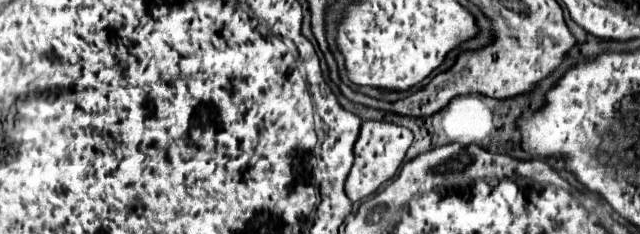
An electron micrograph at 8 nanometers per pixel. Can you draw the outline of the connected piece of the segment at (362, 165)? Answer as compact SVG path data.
M364 122L360 126L358 140L354 144L354 165L352 166L346 181L345 193L352 202L360 202L366 196L374 194L384 182L388 182L395 176L401 166L406 150L412 144L412 132L404 126L396 126L390 122Z

